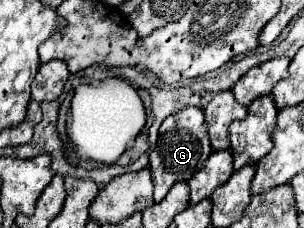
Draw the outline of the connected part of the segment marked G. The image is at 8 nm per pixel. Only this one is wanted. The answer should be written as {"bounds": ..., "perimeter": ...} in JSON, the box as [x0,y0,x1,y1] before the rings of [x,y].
{"bounds":[150,106,212,202],"perimeter":[[[188,106],[188,108],[182,108],[180,112],[176,112],[176,114],[168,116],[160,126],[158,146],[150,152],[150,172],[152,172],[152,180],[154,180],[154,200],[160,202],[168,194],[172,184],[182,182],[182,180],[190,180],[204,166],[204,162],[208,160],[210,154],[212,154],[212,146],[210,146],[208,126],[206,126],[202,108]]]}

